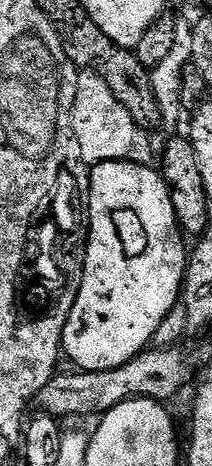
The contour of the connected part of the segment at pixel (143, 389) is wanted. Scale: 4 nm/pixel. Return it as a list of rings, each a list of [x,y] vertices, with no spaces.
[[[148,347],[129,362],[104,372],[85,372],[82,370],[60,371],[39,391],[37,404],[48,416],[95,416],[113,410],[126,400],[158,400],[171,402],[182,390],[191,376],[191,364],[182,352],[182,347],[172,348]]]

